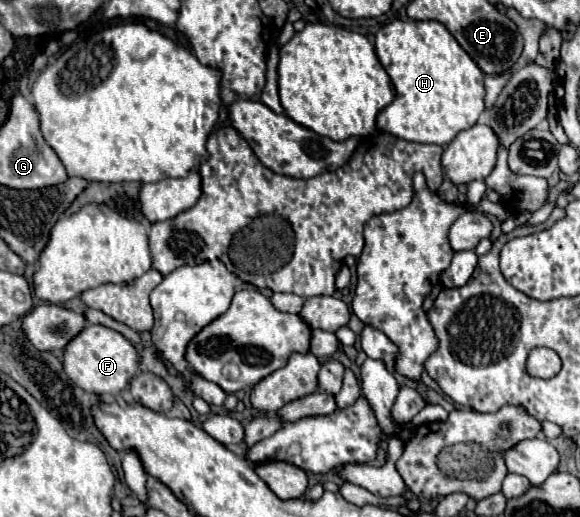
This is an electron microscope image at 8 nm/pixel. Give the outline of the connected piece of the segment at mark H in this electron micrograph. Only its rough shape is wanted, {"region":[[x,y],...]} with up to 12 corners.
{"region":[[394,20],[376,54],[380,130],[448,144],[478,122],[484,72],[436,20]]}

